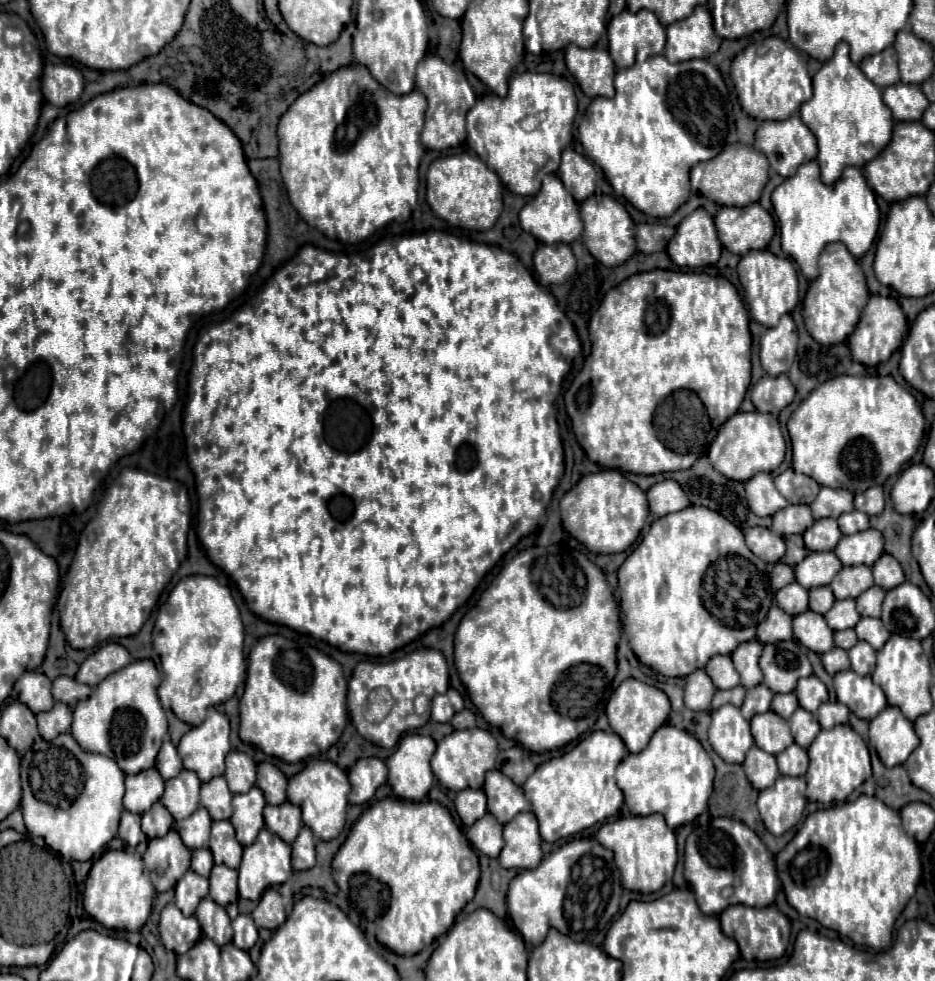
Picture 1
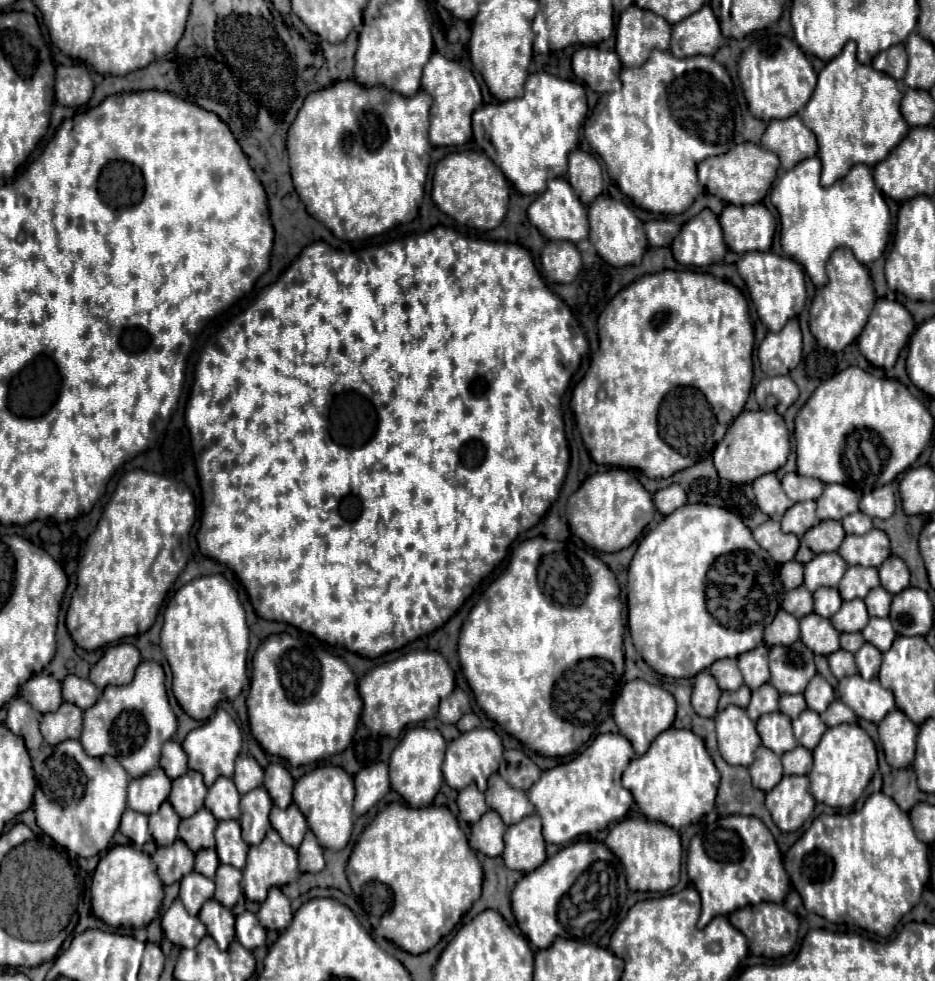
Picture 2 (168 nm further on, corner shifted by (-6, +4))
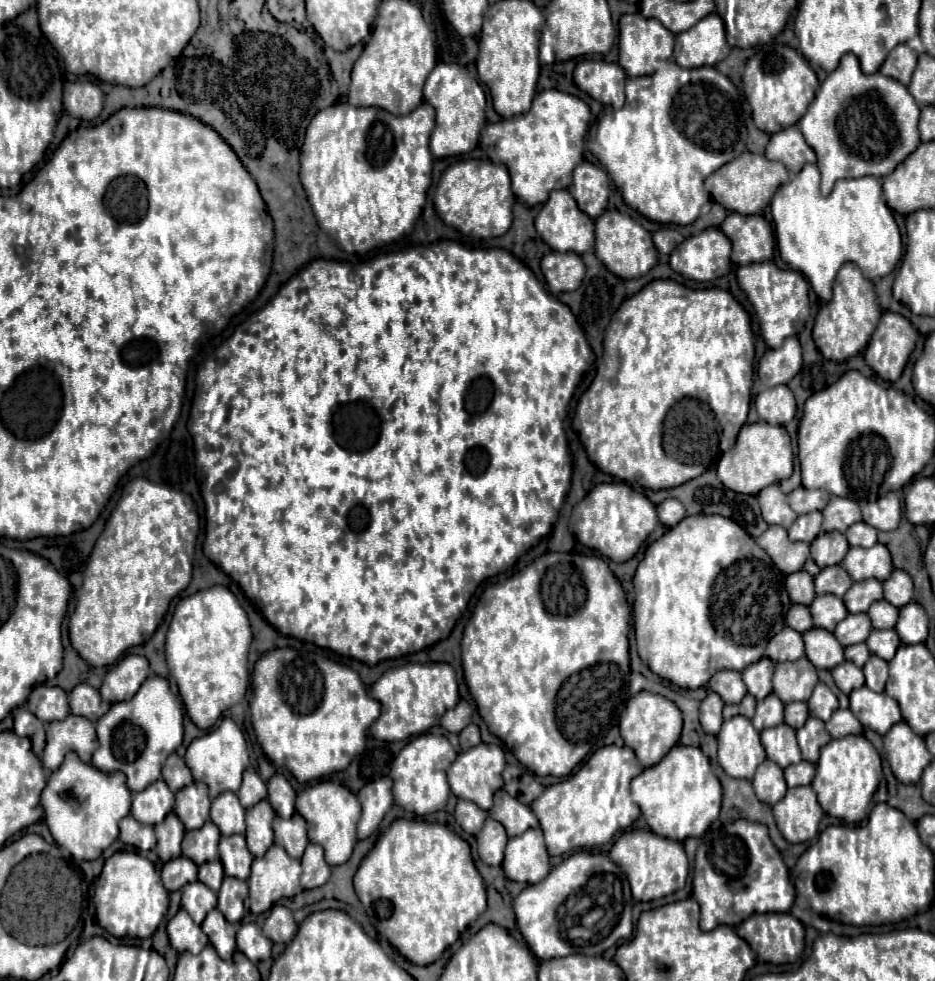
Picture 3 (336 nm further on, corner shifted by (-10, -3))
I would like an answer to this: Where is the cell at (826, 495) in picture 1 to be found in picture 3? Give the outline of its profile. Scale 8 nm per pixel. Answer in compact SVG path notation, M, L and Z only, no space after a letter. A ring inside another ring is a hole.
M831 497L827 507L823 509L823 531L841 531L861 521L861 509L853 499L847 497Z

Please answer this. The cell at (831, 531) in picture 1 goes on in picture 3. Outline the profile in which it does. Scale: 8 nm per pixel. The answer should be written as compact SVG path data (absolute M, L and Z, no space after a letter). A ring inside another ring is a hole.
M831 531L831 533L821 533L813 543L811 543L811 557L819 567L829 567L829 565L839 565L849 551L849 543L843 533Z

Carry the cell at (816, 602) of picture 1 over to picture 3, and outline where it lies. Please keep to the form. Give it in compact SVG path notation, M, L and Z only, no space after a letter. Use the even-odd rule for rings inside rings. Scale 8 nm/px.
M835 595L815 597L815 601L809 605L809 609L813 615L813 625L823 627L827 631L833 631L835 625L847 617L843 599L835 597Z

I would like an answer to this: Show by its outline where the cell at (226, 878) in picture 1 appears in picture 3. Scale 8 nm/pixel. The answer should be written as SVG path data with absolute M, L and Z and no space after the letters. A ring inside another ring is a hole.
M225 877L219 889L219 905L217 909L229 923L239 923L245 913L245 897L247 897L247 883L243 879Z

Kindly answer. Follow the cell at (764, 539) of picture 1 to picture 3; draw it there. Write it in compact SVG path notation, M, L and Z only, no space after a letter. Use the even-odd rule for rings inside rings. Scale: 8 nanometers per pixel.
M771 525L761 537L757 537L757 543L785 575L801 571L809 557L809 543L789 541L787 529L779 525Z

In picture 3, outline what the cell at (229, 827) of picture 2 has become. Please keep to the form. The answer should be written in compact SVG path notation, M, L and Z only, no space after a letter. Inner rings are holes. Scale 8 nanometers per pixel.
M229 835L219 841L219 855L225 869L225 875L247 879L251 873L253 855L245 845L245 835Z

